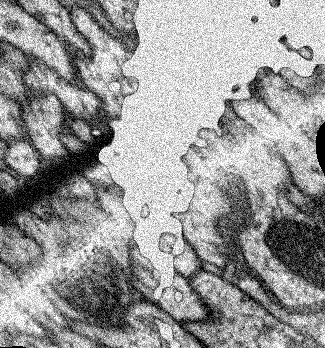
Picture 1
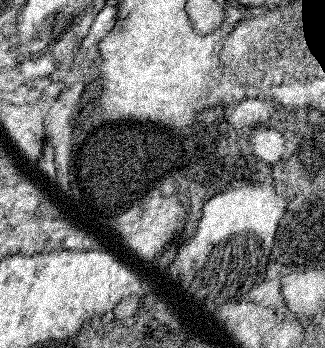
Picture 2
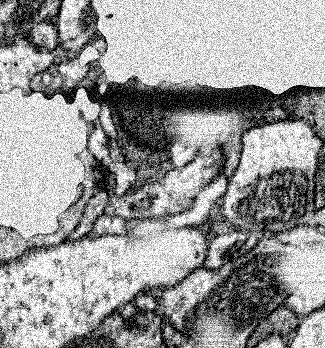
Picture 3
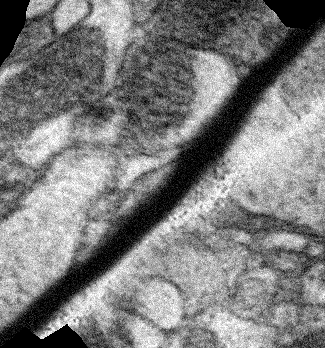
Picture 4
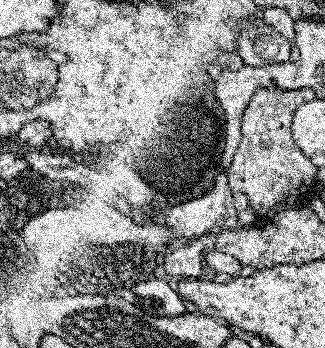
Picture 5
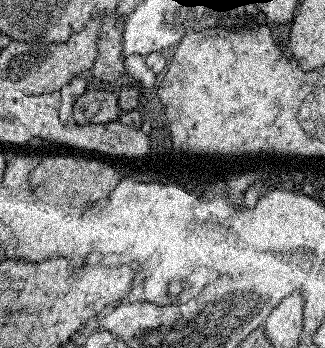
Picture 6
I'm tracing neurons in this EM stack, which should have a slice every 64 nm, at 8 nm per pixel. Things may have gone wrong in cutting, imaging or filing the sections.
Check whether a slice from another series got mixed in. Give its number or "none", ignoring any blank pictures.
1

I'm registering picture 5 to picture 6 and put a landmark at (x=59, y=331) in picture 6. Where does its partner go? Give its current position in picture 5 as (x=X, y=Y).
(x=280, y=334)

